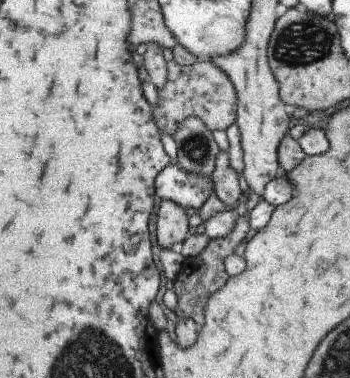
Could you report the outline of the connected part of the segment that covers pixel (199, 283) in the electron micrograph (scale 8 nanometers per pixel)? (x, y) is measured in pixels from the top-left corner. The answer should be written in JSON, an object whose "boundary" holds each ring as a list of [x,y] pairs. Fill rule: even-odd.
{"boundary":[[[237,216],[235,226],[228,235],[221,239],[209,239],[207,247],[198,257],[185,260],[184,270],[188,270],[188,272],[184,272],[184,274],[178,273],[173,282],[173,291],[178,296],[178,308],[175,313],[180,319],[192,319],[194,322],[198,322],[199,326],[204,324],[204,312],[209,298],[217,290],[220,290],[229,279],[224,261],[235,253],[236,246],[246,238],[248,230],[250,230],[248,218],[239,218]]]}

